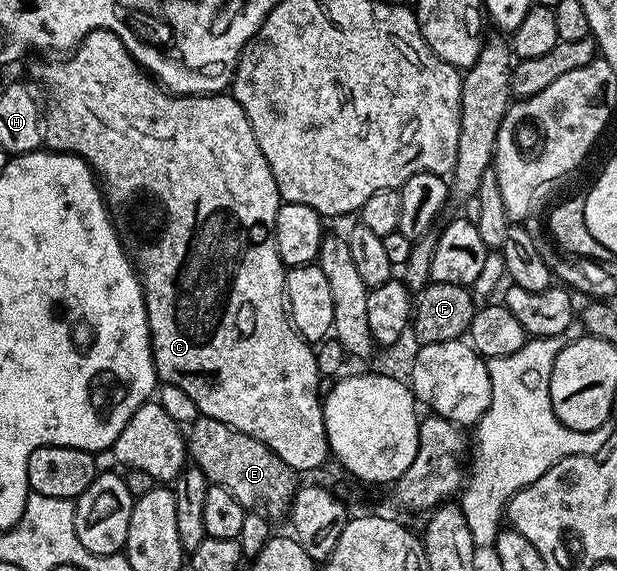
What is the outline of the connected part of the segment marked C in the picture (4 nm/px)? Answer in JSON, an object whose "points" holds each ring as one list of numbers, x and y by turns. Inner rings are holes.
{"points":[[93,29,67,57,70,57,67,61,54,59,51,65,42,65,38,69,38,77,46,84,46,93,50,96,50,102,44,105,44,145,55,153,74,153,77,157,83,157,98,178,106,208,110,210,110,219,122,240,122,248,130,254,142,283,150,328,150,350,154,356,157,380,175,385,198,408,197,412,201,416,220,419,220,423,228,423,228,427,244,431,244,435,252,435,252,439,260,439,260,443,280,455,280,459,284,459,284,463,288,463,288,467,299,474,320,468,331,452,322,414,323,398,318,393,320,376,317,359,315,350,290,324,286,307,287,266,283,265,276,251,274,238,274,224,280,204,278,188,272,167,268,167,268,159,264,159,264,151,260,151,260,143,256,143,256,135,252,135,252,123,248,123,244,107,240,107,238,100,226,91,179,95,163,89,135,61,122,40,107,29]]}

